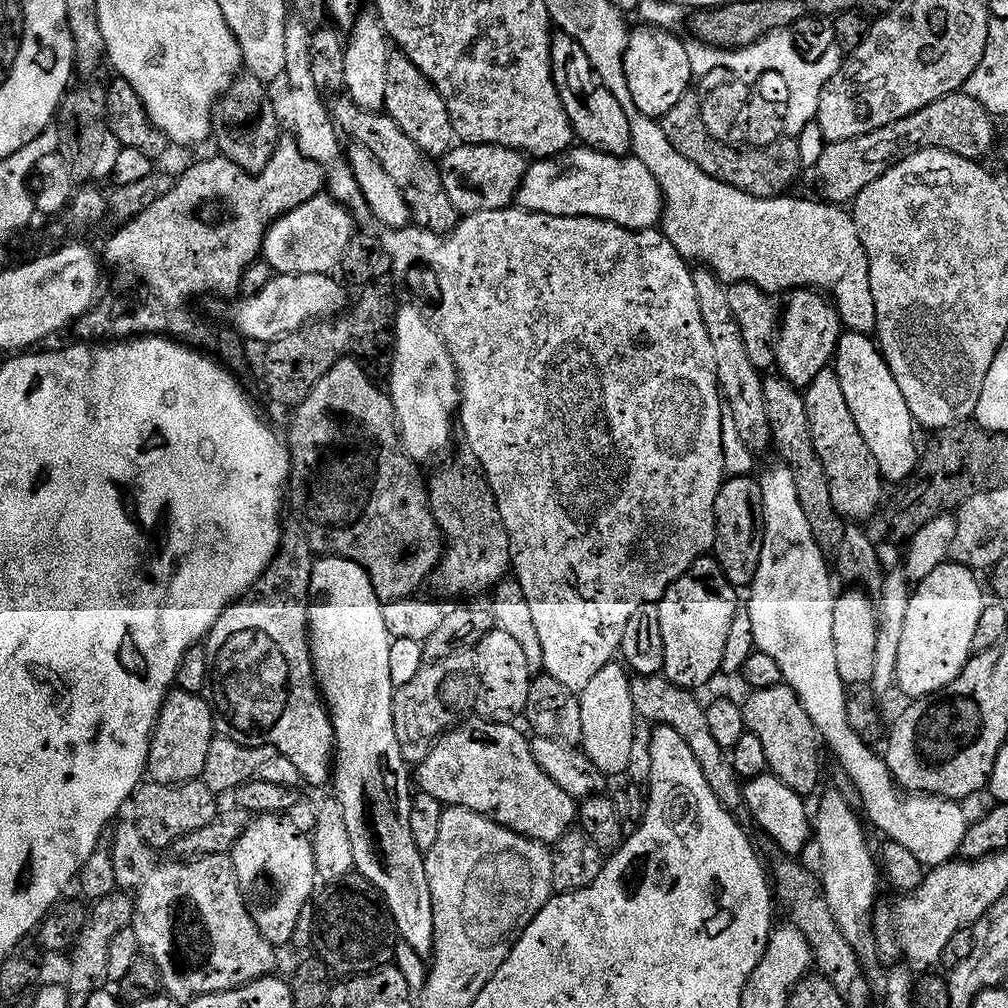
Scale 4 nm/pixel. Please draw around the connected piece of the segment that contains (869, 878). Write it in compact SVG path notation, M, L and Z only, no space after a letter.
M829 790L821 798L820 809L814 812L814 844L820 847L818 875L821 884L824 885L824 897L846 942L856 948L856 953L861 958L867 957L868 947L871 949L874 944L874 909L878 904L876 887L879 886L880 880L882 884L882 876L878 871L878 860L877 857L876 860L872 857L872 848L868 845L868 836L864 833L863 823L865 824L865 821L858 815L857 809L848 805L842 794L835 790Z

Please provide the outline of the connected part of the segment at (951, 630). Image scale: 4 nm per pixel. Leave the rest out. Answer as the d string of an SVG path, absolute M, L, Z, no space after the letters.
M949 562L938 566L930 578L915 585L898 651L897 685L917 684L928 688L924 690L939 690L960 677L974 655L974 634L986 603L976 576L973 569Z

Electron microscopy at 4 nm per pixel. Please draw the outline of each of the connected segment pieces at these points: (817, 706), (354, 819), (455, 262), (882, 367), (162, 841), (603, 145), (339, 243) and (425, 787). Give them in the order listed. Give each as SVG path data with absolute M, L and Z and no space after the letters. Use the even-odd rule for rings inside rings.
M768 508L768 513L764 515L764 545L762 546L762 558L758 566L758 574L754 578L754 582L750 589L750 595L752 595L752 597L749 598L748 605L746 605L746 611L750 616L750 622L753 623L755 647L761 652L770 654L770 658L774 658L774 662L778 662L778 666L782 666L784 684L796 691L796 696L802 702L806 714L810 714L810 722L814 722L817 737L826 745L827 751L829 748L829 750L836 755L836 760L840 763L838 764L839 767L853 780L853 784L857 788L858 794L861 796L863 815L867 817L870 824L870 819L872 819L872 824L878 831L888 832L888 834L886 834L888 840L900 840L904 838L904 835L908 832L908 828L912 828L917 824L918 827L924 828L924 837L916 841L912 841L910 838L905 839L903 843L906 846L906 850L910 850L910 854L914 854L914 858L918 858L918 862L922 862L929 869L939 868L941 864L953 863L953 861L960 856L960 847L966 838L970 824L970 819L968 820L967 814L960 809L963 807L955 800L945 800L938 796L926 796L923 794L909 794L903 791L900 785L896 783L896 779L892 777L892 772L888 769L885 757L881 755L881 753L879 756L879 754L864 741L867 739L865 739L861 733L856 732L854 726L850 726L850 718L848 717L848 702L850 696L849 693L844 693L847 692L846 686L838 674L838 658L834 658L834 606L836 605L837 593L835 591L832 592L832 580L828 577L828 570L830 574L830 564L829 561L828 564L824 561L824 556L826 556L825 549L820 547L820 543L816 541L814 534L810 530L810 522L806 518L806 510L802 510L802 508Z
M326 556L317 559L312 566L312 581L308 591L308 630L310 633L310 643L312 646L312 666L316 670L316 683L320 689L320 695L332 718L332 731L334 733L334 784L341 788L342 791L348 792L352 800L343 801L344 817L350 830L350 842L354 846L357 859L355 871L362 877L366 878L372 885L380 891L380 895L388 904L391 910L393 925L401 941L411 946L422 959L429 959L433 950L433 900L428 885L428 875L424 865L425 853L418 850L414 842L414 834L410 834L410 806L414 795L413 785L410 783L410 768L404 763L400 747L398 746L398 734L394 730L394 714L392 713L392 697L394 695L394 685L390 678L390 650L392 649L393 638L390 630L386 630L386 618L384 617L384 604L378 598L366 570L358 566L353 560L347 560L341 556ZM364 856L376 856L376 868L368 868L364 861Z
M509 206L493 212L479 212L473 216L464 216L453 232L447 234L427 232L424 228L415 226L384 230L381 233L378 236L378 244L386 260L392 263L393 274L391 273L391 275L399 281L402 288L402 283L404 283L405 290L412 292L417 306L424 311L425 318L432 323L430 325L431 331L437 332L444 339L444 345L448 348L448 353L452 355L456 376L460 379L458 424L459 427L460 424L464 427L464 436L468 439L467 451L474 453L484 475L488 477L488 485L491 486L492 493L496 495L498 510L502 514L504 529L508 531L508 538L512 541L514 576L520 582L521 588L525 592L526 601L530 604L531 613L534 614L535 629L538 630L545 659L543 671L547 675L553 676L558 682L562 682L562 686L566 686L570 691L579 694L586 686L590 686L590 682L594 679L594 674L598 674L598 670L602 670L617 659L620 643L626 634L626 622L630 622L634 610L647 604L659 605L666 590L674 582L678 582L678 578L685 576L692 569L696 560L700 559L701 556L709 555L716 542L716 499L720 493L720 486L726 479L723 452L726 408L722 403L722 393L718 382L718 366L714 362L714 345L710 343L710 334L706 334L706 322L702 322L702 310L698 306L698 294L694 290L693 269L690 267L689 261L680 256L678 250L674 250L674 246L665 238L663 231L631 232L629 228L612 224L609 220L595 220L589 216L547 216L541 212L528 212L519 206Z
M845 331L836 347L834 367L838 382L842 382L842 394L846 394L850 414L854 414L854 422L858 422L862 438L866 438L866 446L870 446L874 462L878 462L880 475L888 482L907 481L916 471L918 463L918 428L910 414L910 406L906 406L906 398L902 398L902 390L898 390L898 382L884 360L877 341L863 332Z
M192 780L188 784L153 784L141 783L136 789L134 819L138 830L142 830L142 838L146 838L149 848L153 850L171 849L178 838L186 834L194 834L194 830L202 830L212 821L218 811L217 793L211 792L200 780Z
M559 30L552 34L552 77L556 83L556 89L560 95L562 106L572 123L575 139L585 148L594 148L598 152L605 152L607 156L628 156L632 135L628 132L628 120L624 117L622 106L618 106L618 100L614 99L603 84L596 82L588 84L588 79L593 79L592 65L589 64L586 54L580 43L570 34Z
M327 194L315 196L310 202L290 210L285 216L280 216L264 233L264 251L262 258L268 263L273 273L281 276L301 276L302 274L318 274L327 276L339 269L342 258L346 254L346 246L350 246L354 235L354 217L348 209L342 207L337 200Z
M469 718L463 721L459 726L453 728L451 732L444 733L444 735L436 741L436 745L432 747L430 754L426 754L426 758L415 769L414 780L420 792L430 794L430 798L438 798L438 802L442 805L450 808L465 808L471 812L477 812L486 818L490 818L494 822L498 822L503 828L517 832L520 836L529 836L532 840L539 840L542 844L552 846L555 845L557 840L561 840L573 825L577 823L578 804L577 801L572 799L570 794L566 794L566 790L562 790L562 786L558 786L555 782L550 782L548 775L544 773L542 766L538 766L538 762L534 758L529 737L524 737L516 727L517 725L515 723L496 724L492 720L483 718Z

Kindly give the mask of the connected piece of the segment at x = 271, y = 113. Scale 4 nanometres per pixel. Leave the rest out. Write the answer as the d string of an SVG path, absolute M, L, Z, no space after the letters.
M241 74L236 77L236 81L228 87L228 93L221 96L216 108L212 112L212 135L211 139L216 140L219 155L224 156L230 162L242 166L242 170L258 173L266 168L270 158L274 156L274 150L280 137L280 120L276 117L276 108L272 105L272 100L268 97L269 89L258 78L251 74Z

